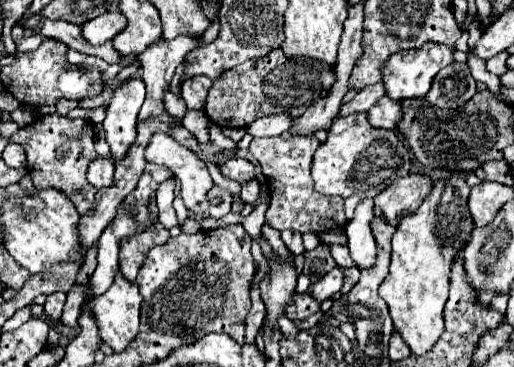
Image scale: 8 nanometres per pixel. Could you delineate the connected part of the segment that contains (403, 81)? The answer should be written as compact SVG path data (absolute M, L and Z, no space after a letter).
M426 44L418 50L402 50L398 54L392 54L386 60L384 66L384 86L386 86L386 94L394 100L406 100L406 98L424 98L432 86L434 76L446 68L454 64L454 48L444 46L444 44Z

